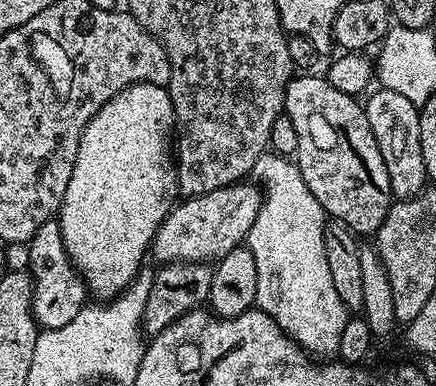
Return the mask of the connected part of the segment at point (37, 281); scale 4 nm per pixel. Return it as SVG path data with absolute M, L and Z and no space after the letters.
M57 220L44 223L35 231L34 237L28 242L29 249L28 272L34 283L34 319L43 330L65 327L87 306L88 290L86 282L70 261Z

